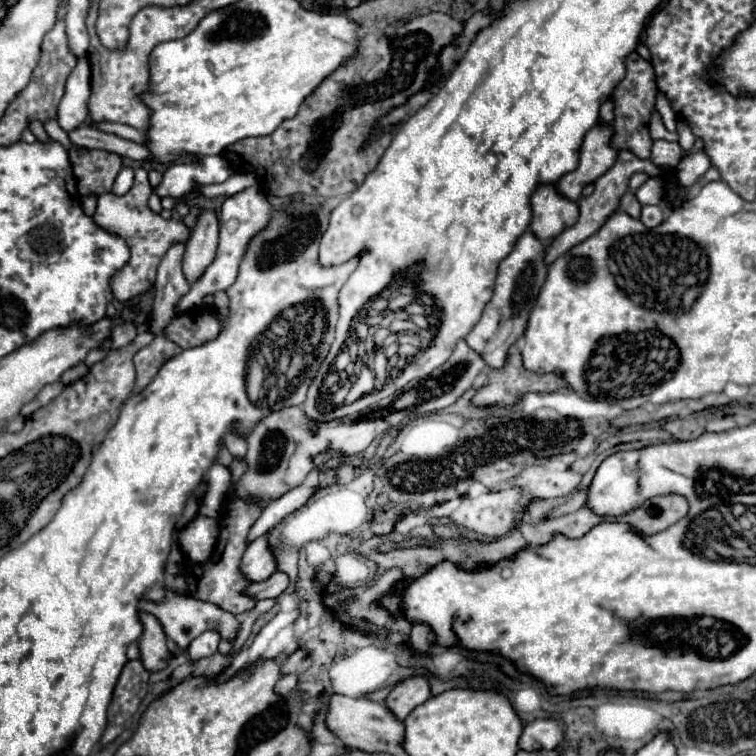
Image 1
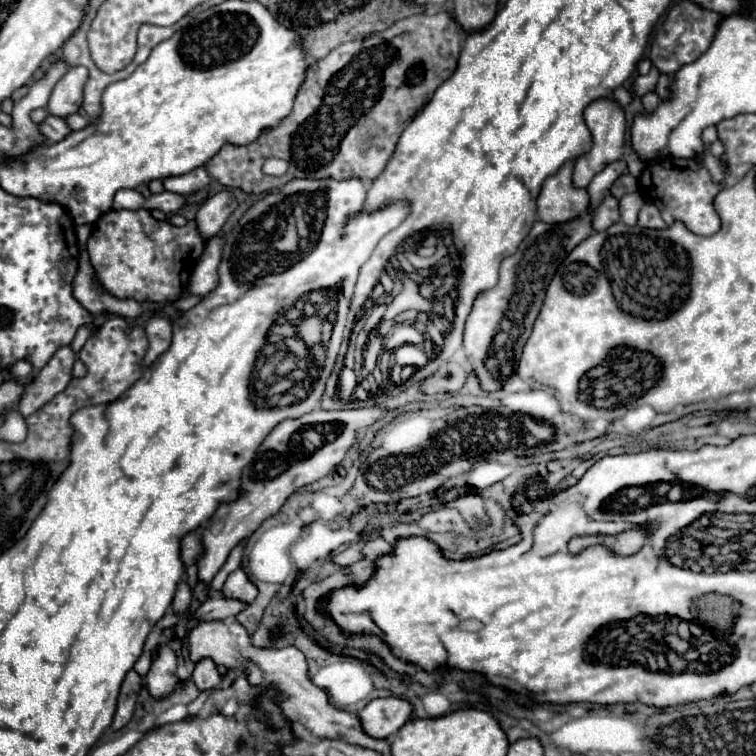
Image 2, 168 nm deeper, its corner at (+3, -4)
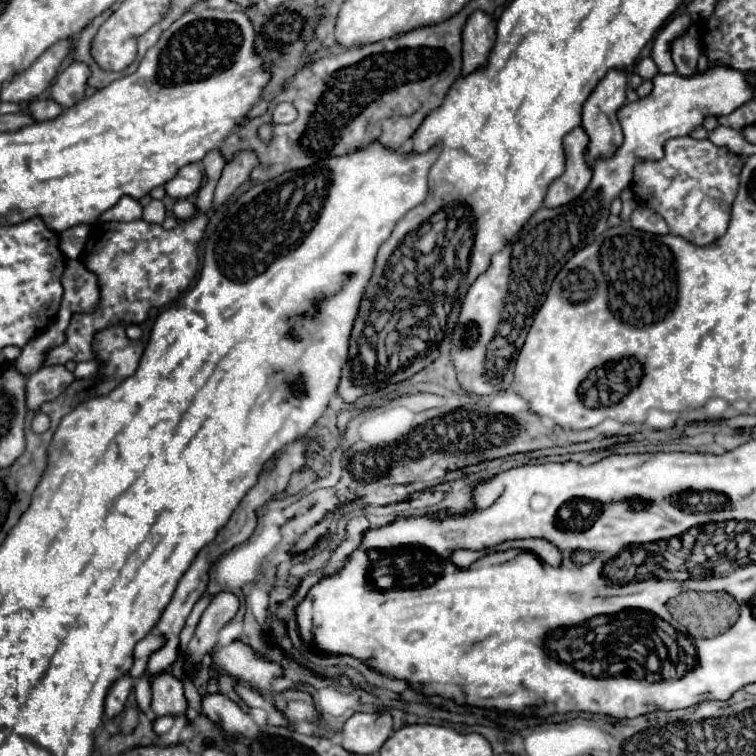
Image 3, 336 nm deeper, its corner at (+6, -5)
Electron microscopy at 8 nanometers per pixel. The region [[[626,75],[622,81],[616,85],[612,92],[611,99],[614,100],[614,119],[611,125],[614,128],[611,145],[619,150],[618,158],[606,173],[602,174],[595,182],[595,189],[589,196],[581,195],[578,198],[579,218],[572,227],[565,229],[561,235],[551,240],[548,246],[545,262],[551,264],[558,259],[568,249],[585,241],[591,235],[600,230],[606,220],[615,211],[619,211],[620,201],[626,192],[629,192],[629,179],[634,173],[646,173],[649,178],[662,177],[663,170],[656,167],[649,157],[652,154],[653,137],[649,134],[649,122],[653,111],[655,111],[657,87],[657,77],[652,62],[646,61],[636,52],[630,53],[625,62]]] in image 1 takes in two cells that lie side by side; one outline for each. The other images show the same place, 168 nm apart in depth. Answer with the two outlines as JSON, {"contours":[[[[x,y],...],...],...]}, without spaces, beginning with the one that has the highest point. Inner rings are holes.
{"contours":[[[[636,52],[630,53],[625,62],[626,75],[616,85],[611,99],[614,100],[614,119],[611,125],[614,128],[611,145],[618,150],[627,149],[636,157],[649,160],[652,154],[653,137],[649,134],[649,122],[653,111],[655,111],[657,77],[652,62],[646,61]]],[[[627,149],[619,150],[618,158],[614,163],[614,166],[611,166],[606,173],[602,174],[599,179],[595,182],[595,189],[589,196],[581,195],[578,198],[578,206],[579,206],[579,218],[572,227],[569,229],[565,229],[561,235],[558,235],[554,240],[551,240],[551,245],[548,246],[546,252],[545,262],[547,264],[551,264],[558,259],[563,253],[566,253],[568,249],[574,247],[574,245],[578,245],[578,243],[585,241],[591,235],[595,235],[595,233],[600,230],[602,225],[606,223],[606,220],[610,218],[615,211],[619,211],[620,201],[625,195],[626,192],[629,192],[629,179],[634,173],[646,173],[649,178],[659,178],[662,177],[663,170],[661,168],[656,167],[651,160],[644,160],[636,157],[634,153],[631,151],[627,151]]]]}

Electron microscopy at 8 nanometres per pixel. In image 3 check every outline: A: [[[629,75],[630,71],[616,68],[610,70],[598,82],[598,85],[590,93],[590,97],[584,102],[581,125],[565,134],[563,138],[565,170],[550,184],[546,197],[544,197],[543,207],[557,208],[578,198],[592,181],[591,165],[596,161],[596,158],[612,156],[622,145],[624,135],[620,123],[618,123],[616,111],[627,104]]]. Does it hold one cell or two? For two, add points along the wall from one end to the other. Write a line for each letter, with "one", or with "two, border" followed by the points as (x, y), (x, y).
A: two, border (581, 125), (588, 137), (585, 158), (590, 165)

